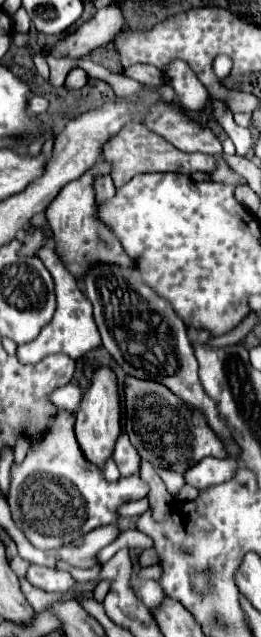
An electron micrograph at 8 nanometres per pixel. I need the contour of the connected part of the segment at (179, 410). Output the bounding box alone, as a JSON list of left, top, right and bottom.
[125,379,227,473]

